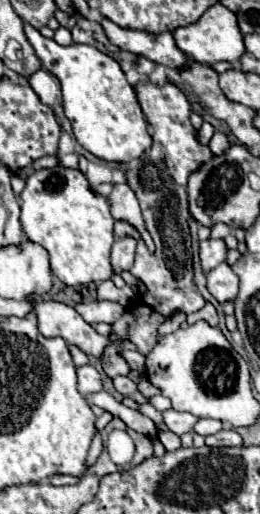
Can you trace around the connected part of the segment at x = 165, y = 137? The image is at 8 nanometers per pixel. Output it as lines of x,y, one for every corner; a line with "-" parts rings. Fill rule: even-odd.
148,78
136,84
136,96
142,106
142,112
152,130
152,148
146,154
146,162
138,170
126,172
126,182
134,190
140,200
140,208
146,220
146,228
150,230
156,242
156,254
150,254
146,244
140,240
140,234
128,226
126,222
116,222
114,234
120,236
136,236
138,248
134,266
130,272
140,278
146,286
146,294
138,294
132,302
132,310
136,310
136,324
130,330
130,340
138,346
140,354
148,354
156,346
156,328
170,318
174,312
198,312
206,300
192,288
192,248
190,248
190,230
188,230
188,198
186,198
186,180
196,166
206,162
212,152
208,146
200,144
198,132
190,124
190,102
186,96
172,84
166,82
158,86
-
140,306
144,308
144,316
140,316

